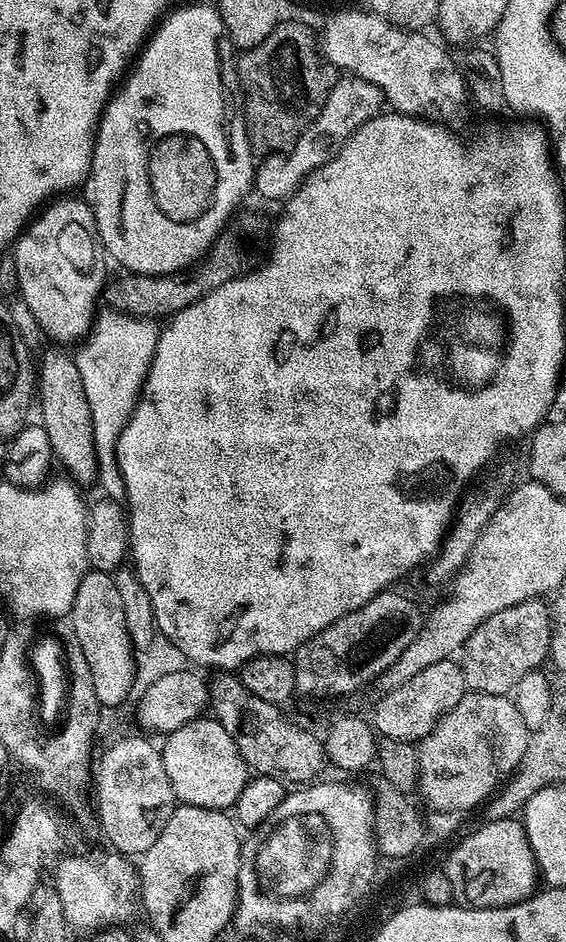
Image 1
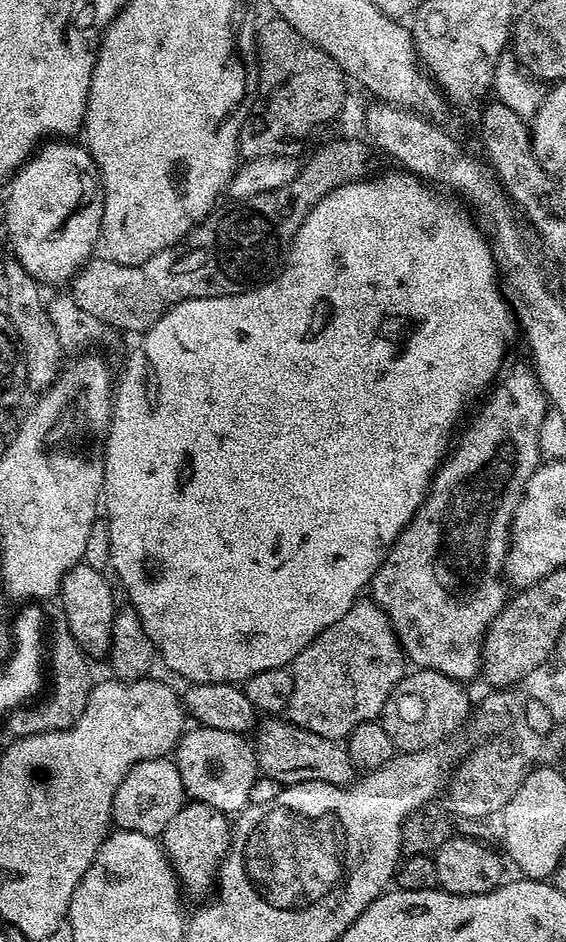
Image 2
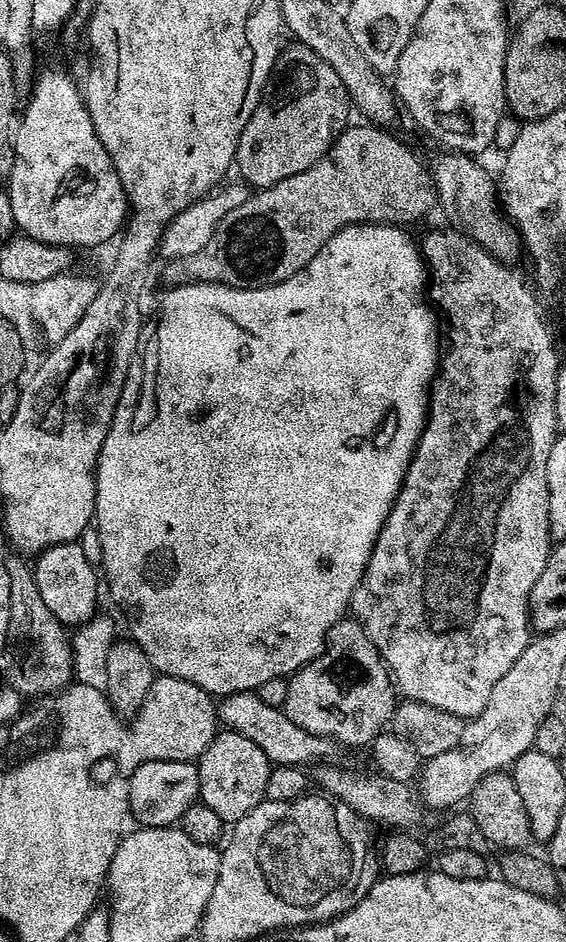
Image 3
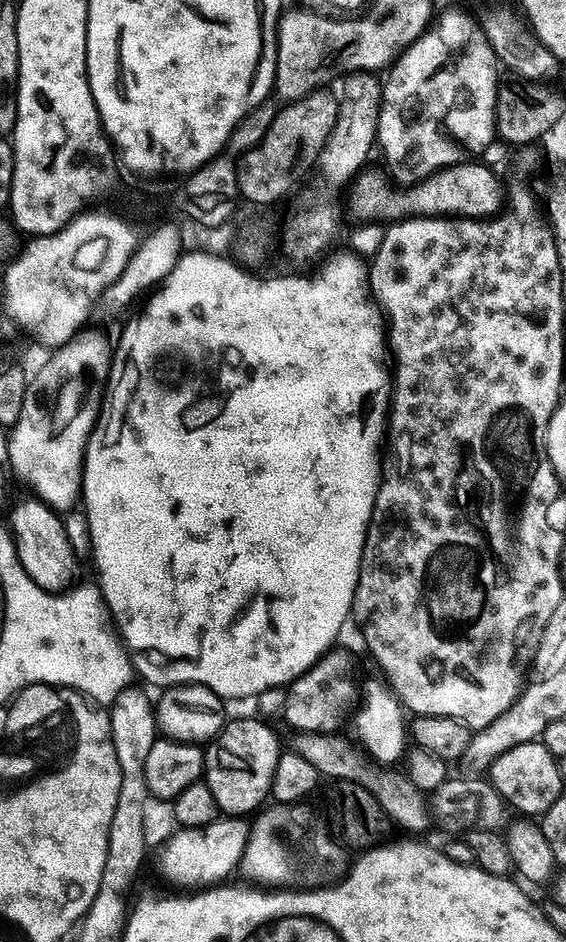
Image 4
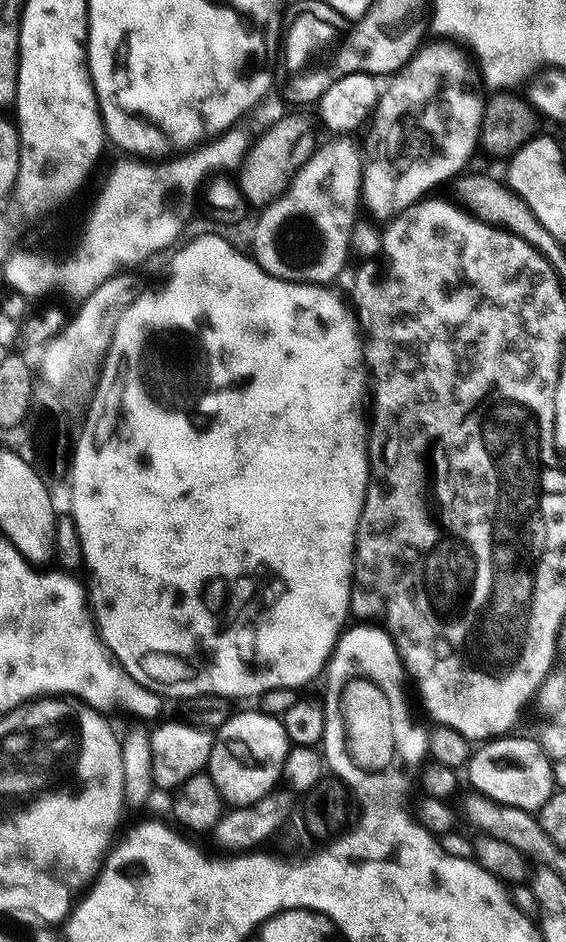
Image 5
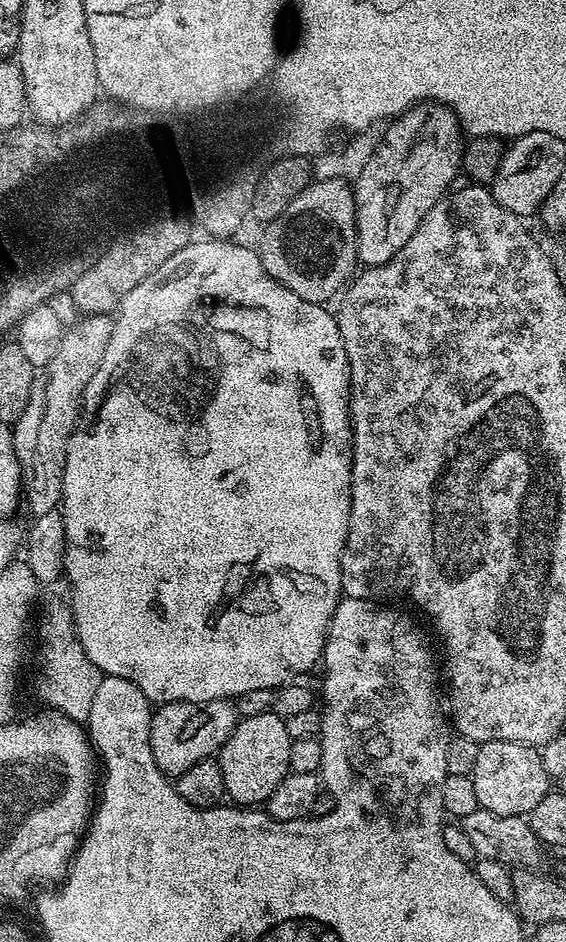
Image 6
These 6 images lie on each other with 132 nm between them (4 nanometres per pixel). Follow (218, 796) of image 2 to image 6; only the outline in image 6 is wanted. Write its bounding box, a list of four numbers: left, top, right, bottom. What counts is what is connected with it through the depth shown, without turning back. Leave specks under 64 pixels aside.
[218,710,292,806]

